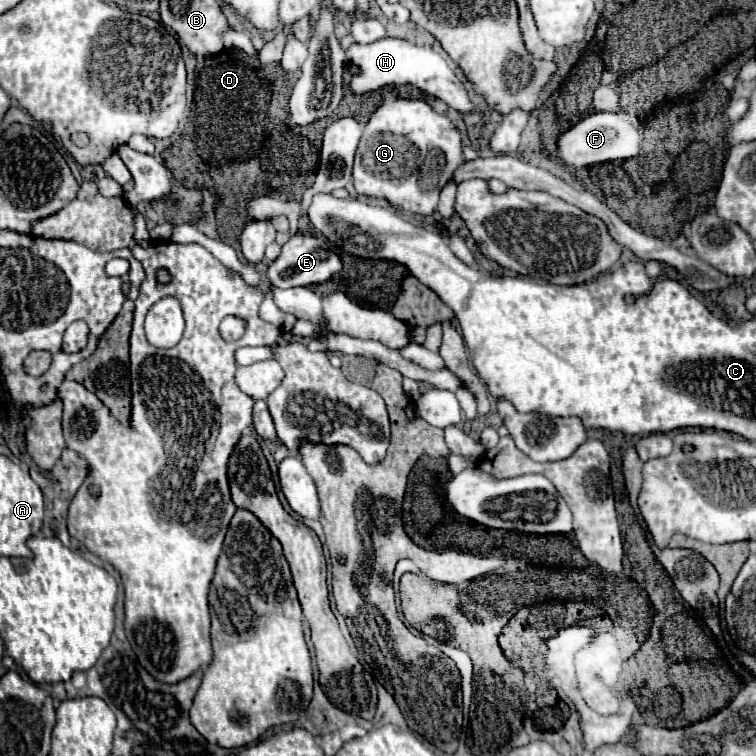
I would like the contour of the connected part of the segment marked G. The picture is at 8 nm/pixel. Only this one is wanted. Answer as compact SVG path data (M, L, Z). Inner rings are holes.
M385 90L381 104L363 130L355 154L353 184L361 196L387 200L405 212L429 216L437 210L441 188L463 164L461 134L445 114L435 112L425 100L397 98L393 90Z

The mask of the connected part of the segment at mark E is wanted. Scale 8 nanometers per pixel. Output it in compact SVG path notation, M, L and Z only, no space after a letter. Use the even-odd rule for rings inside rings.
M295 234L293 238L289 238L287 244L283 244L283 252L269 266L267 276L271 284L277 288L293 288L293 286L311 286L327 282L333 274L341 272L341 268L343 268L341 258L325 238L317 238L311 234Z

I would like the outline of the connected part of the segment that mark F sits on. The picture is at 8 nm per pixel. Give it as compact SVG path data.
M599 112L599 114L591 114L583 118L581 122L577 122L575 126L571 126L567 132L561 134L559 156L571 168L591 166L591 164L609 162L609 160L625 160L625 158L633 158L639 154L641 140L643 140L641 132L623 114L613 114L613 112L601 114Z

